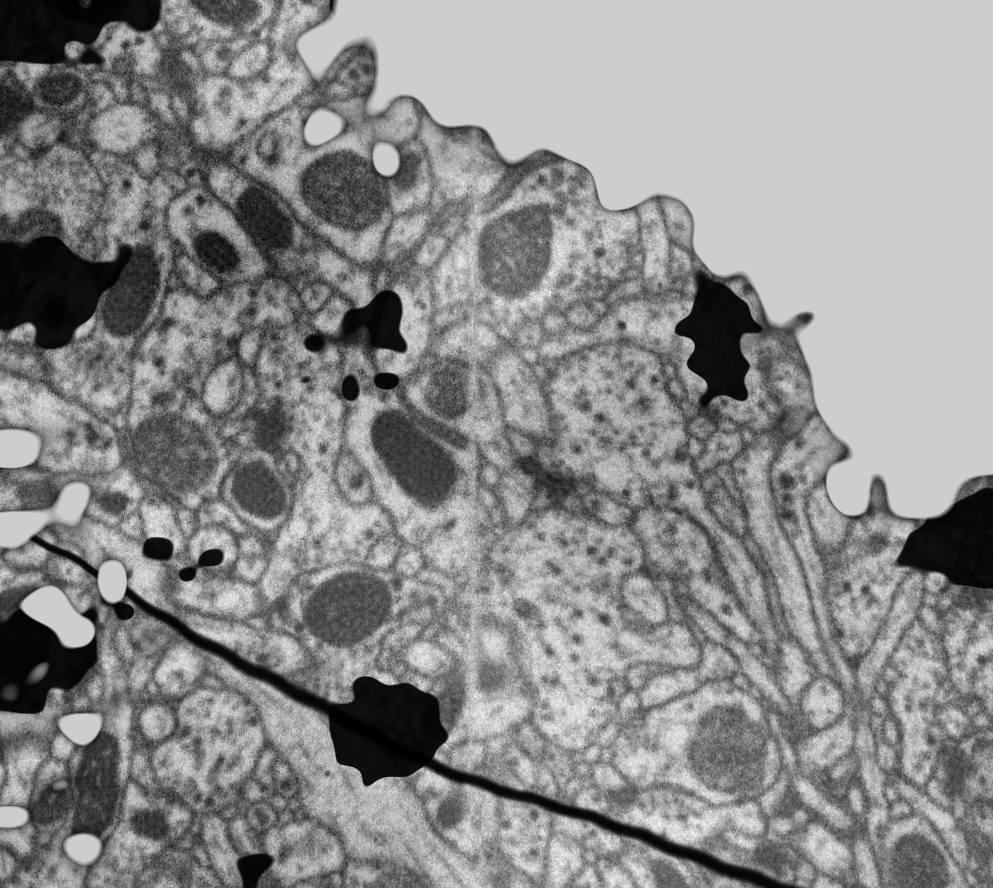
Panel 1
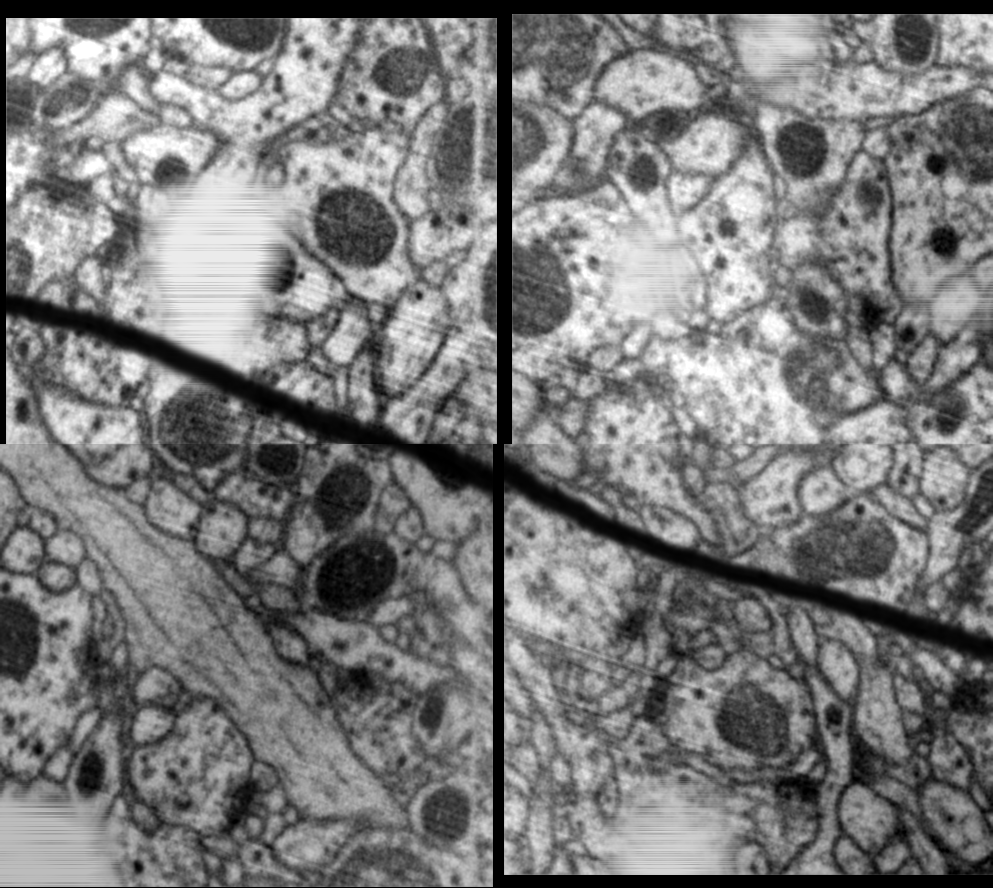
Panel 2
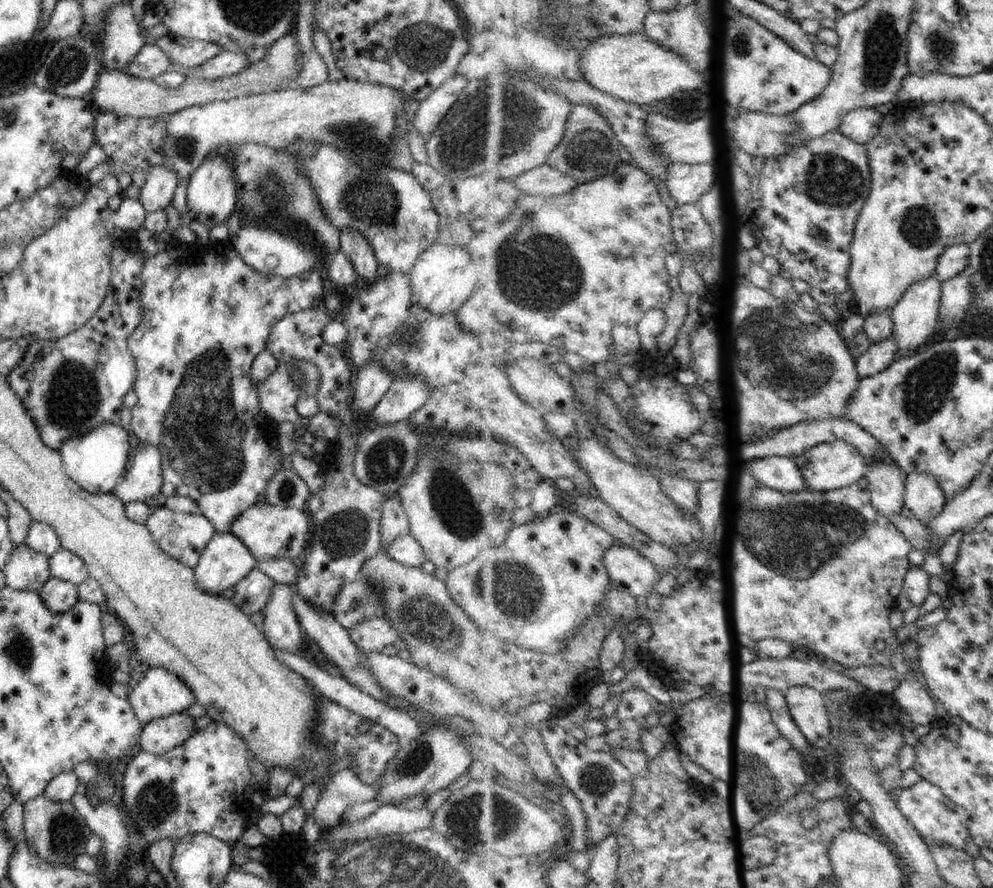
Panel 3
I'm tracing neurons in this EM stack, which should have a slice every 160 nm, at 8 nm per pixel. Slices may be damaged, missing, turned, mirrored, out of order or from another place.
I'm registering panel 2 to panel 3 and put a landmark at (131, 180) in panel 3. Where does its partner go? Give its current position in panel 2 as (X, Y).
(127, 212)

